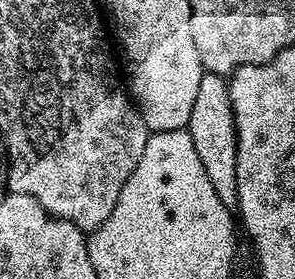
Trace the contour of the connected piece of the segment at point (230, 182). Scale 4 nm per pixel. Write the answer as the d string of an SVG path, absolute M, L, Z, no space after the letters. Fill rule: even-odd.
M211 71L203 74L187 129L217 198L227 210L234 211L237 208L235 118L232 116L231 101L228 100L227 82L222 75Z

